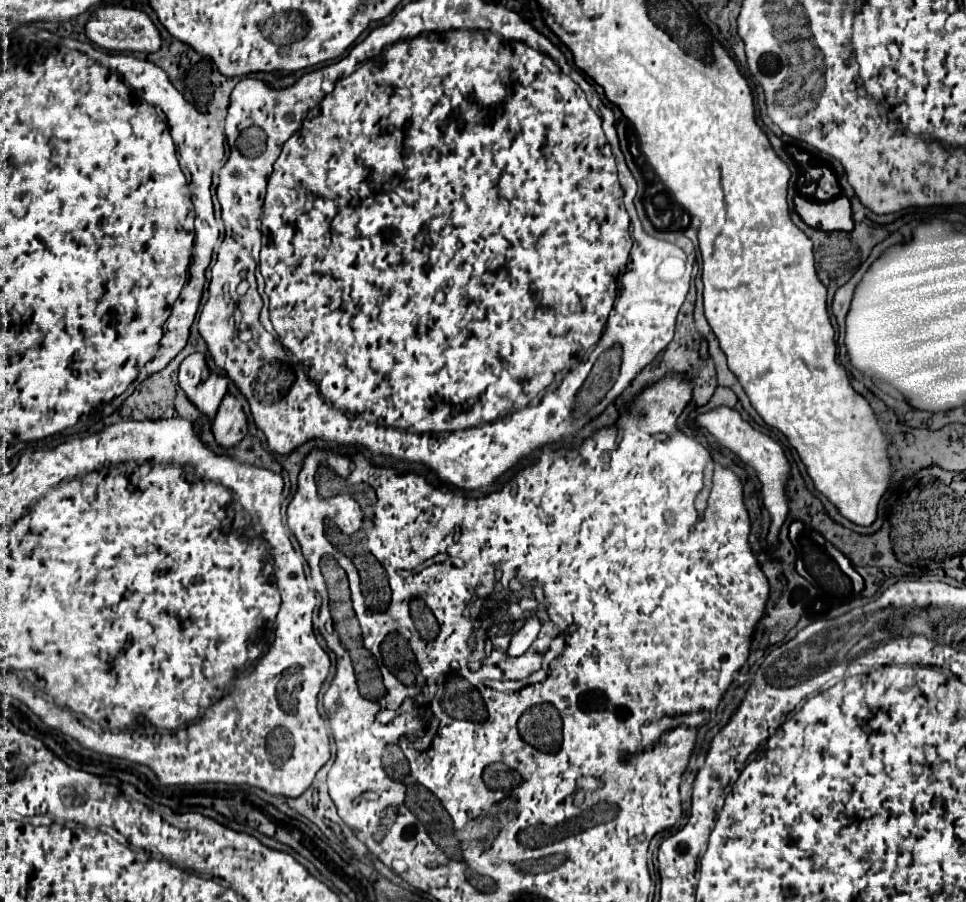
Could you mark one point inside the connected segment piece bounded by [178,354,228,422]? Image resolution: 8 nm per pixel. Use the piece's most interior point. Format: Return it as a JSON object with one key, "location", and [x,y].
{"location":[205,389]}

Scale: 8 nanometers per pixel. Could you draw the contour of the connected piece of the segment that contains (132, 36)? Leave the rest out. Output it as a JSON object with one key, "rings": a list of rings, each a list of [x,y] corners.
{"rings":[[[120,4],[101,5],[90,18],[90,22],[86,24],[86,34],[94,44],[98,44],[104,50],[112,50],[112,52],[152,54],[152,52],[158,52],[162,46],[160,32],[154,26],[154,22],[148,18],[148,14],[134,7],[124,7]]]}

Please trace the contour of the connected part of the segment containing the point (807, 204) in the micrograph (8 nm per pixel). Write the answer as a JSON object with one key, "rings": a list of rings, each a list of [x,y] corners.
{"rings":[[[798,196],[794,200],[794,210],[810,228],[816,228],[816,230],[850,232],[854,228],[850,200],[846,196],[838,196],[828,202],[812,202]]]}

